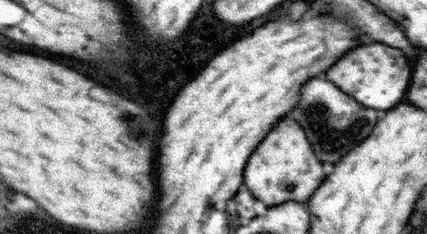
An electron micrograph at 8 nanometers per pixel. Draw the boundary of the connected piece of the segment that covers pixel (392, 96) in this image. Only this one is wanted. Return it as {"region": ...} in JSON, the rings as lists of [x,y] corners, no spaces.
{"region":[[[369,44],[355,48],[353,52],[347,52],[345,58],[341,58],[327,72],[327,80],[331,80],[357,102],[369,108],[389,110],[403,100],[401,96],[405,96],[411,82],[411,66],[399,48],[389,48],[385,44]]]}

